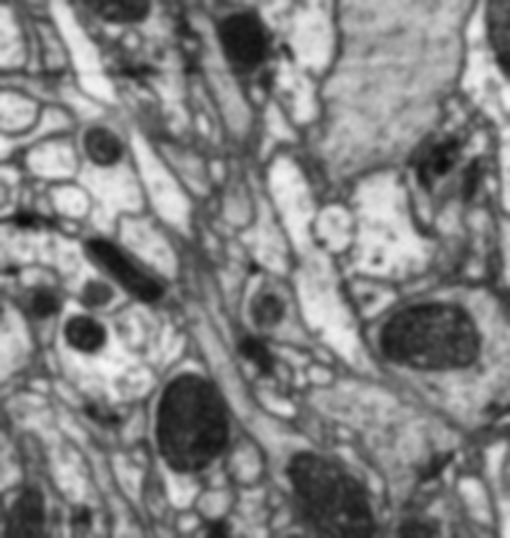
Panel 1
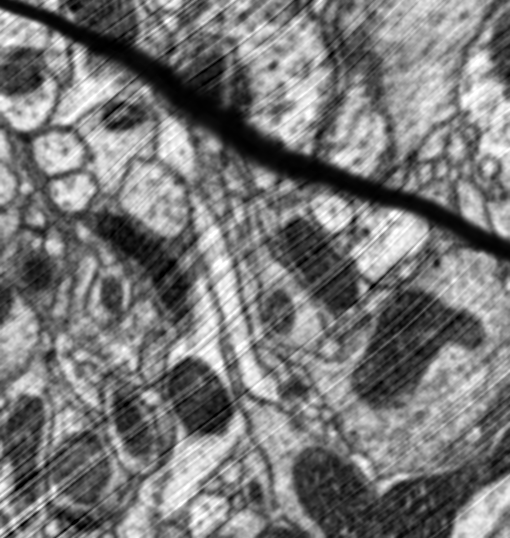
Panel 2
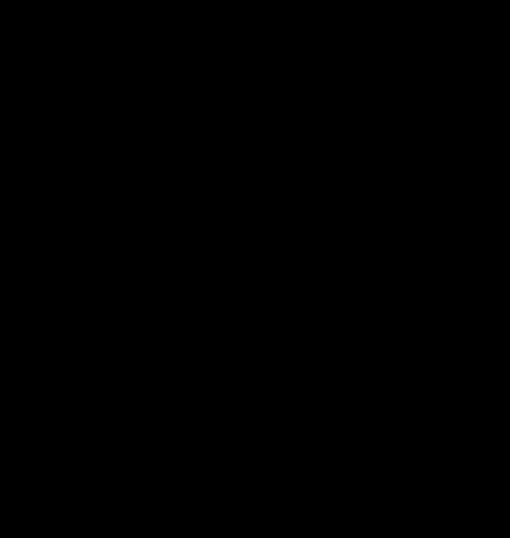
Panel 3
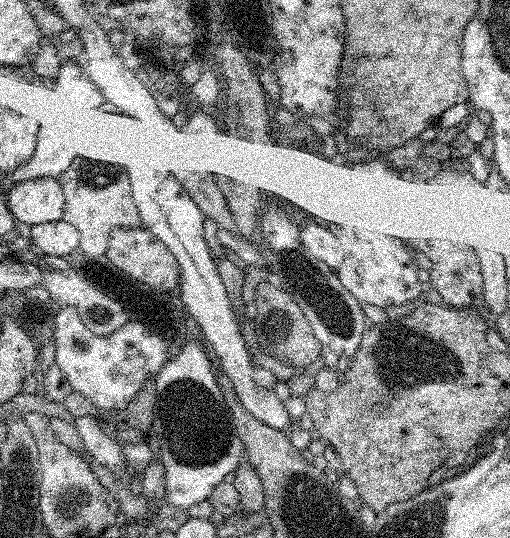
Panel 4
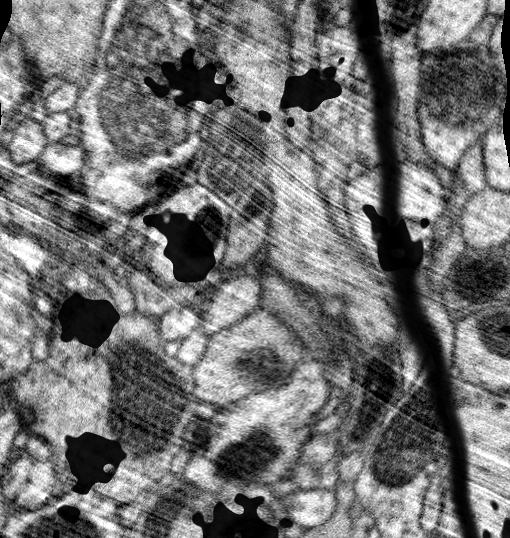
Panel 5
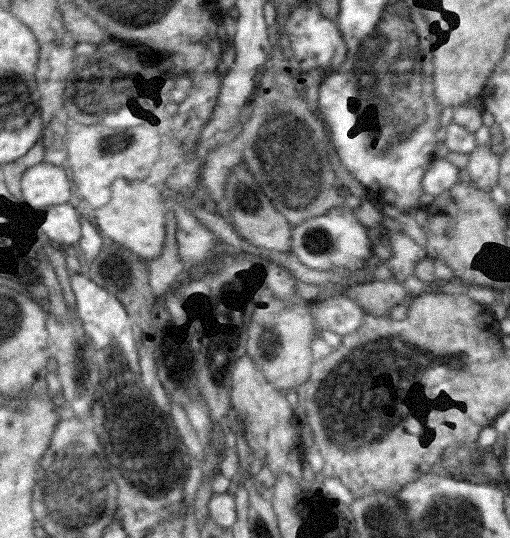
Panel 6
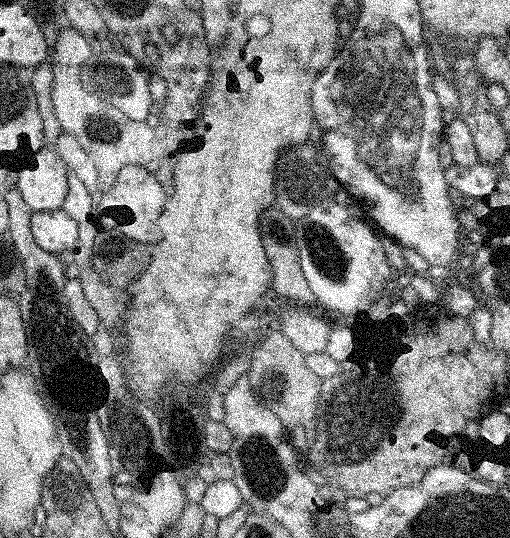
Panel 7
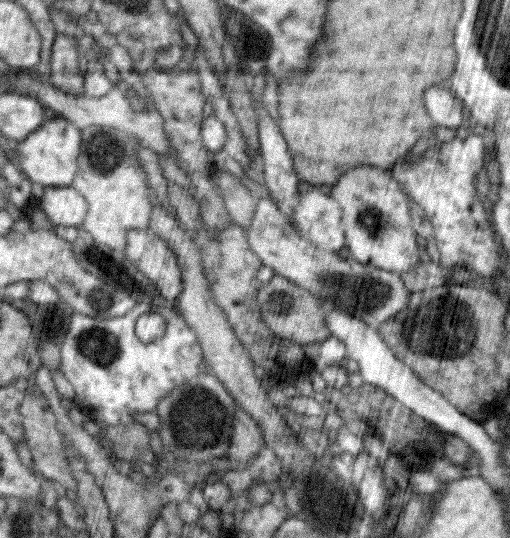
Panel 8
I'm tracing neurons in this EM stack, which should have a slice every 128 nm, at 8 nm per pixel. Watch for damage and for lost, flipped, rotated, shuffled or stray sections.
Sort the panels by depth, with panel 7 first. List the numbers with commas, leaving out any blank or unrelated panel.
7, 5, 6, 2, 4, 1, 8

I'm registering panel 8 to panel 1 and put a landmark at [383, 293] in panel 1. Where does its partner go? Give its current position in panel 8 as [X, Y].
[384, 290]

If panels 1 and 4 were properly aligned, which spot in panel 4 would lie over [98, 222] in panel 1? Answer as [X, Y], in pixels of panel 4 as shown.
[90, 251]

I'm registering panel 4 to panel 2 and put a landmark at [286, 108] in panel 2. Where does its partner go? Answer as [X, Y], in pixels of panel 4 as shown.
[311, 52]

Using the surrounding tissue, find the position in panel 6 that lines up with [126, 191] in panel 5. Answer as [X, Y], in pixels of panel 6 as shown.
[398, 214]

